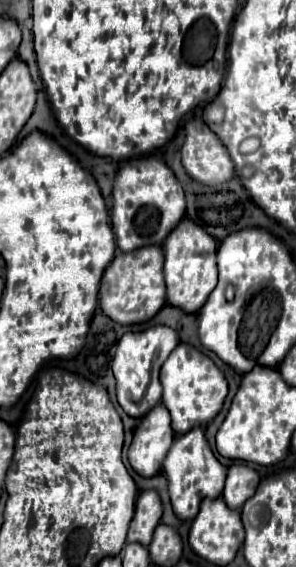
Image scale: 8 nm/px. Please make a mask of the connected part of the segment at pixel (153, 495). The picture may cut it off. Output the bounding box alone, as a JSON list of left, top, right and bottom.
[127,491,163,547]

